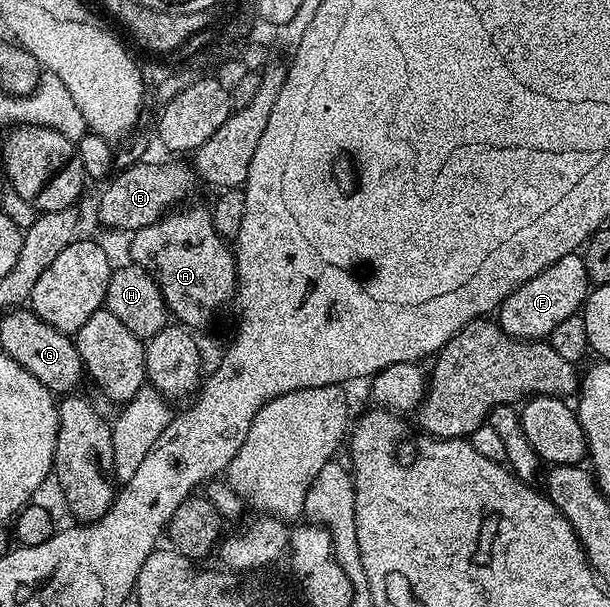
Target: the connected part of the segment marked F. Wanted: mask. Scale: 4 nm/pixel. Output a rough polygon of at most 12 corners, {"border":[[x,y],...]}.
{"border":[[565,254],[498,307],[510,338],[549,339],[592,283]]}

